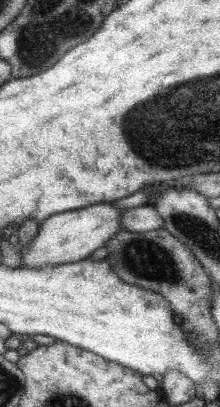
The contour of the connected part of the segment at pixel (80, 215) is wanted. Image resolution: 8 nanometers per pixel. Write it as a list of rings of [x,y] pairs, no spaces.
[[[97,203],[77,210],[61,212],[47,217],[39,226],[39,232],[27,248],[20,248],[23,267],[43,267],[65,262],[77,262],[91,257],[97,248],[121,230],[121,209],[111,203]]]

